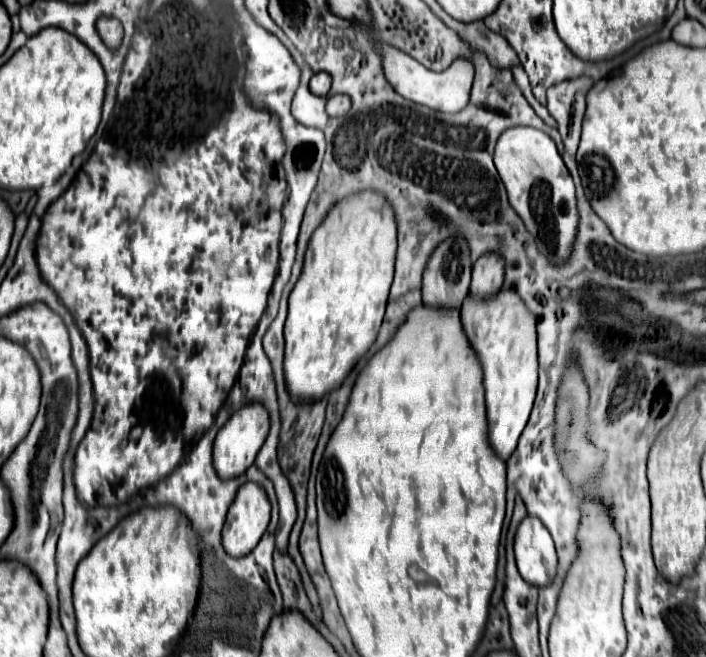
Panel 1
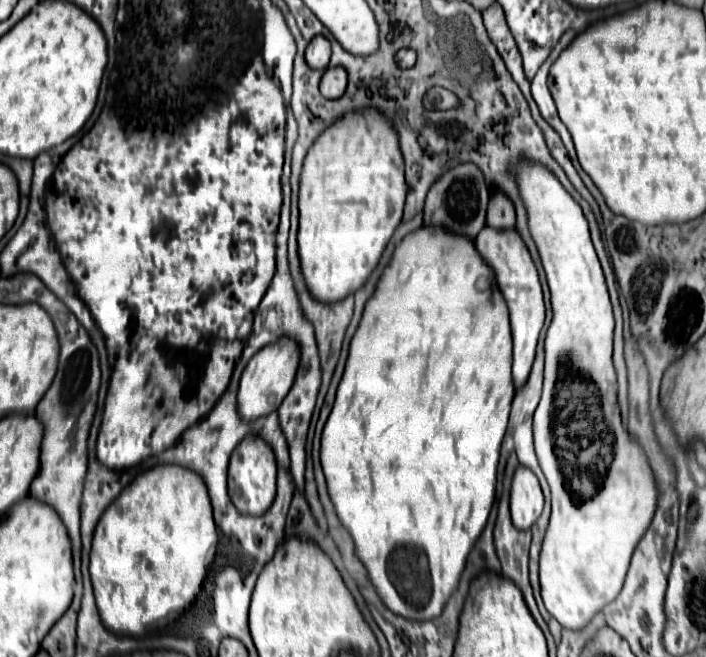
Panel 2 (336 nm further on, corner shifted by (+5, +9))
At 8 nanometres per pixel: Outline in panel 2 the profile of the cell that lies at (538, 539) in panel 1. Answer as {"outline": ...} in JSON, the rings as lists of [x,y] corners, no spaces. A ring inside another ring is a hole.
{"outline":[[[517,466],[511,484],[511,518],[519,530],[529,530],[543,510],[543,492],[527,466]]]}

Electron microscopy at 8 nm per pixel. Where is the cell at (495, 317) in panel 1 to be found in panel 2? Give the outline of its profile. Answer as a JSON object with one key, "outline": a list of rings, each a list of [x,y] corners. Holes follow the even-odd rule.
{"outline":[[[485,226],[485,230],[481,230],[477,234],[475,246],[481,252],[481,256],[487,260],[487,264],[495,270],[499,288],[509,306],[511,330],[513,330],[513,382],[519,388],[521,384],[527,382],[527,376],[531,372],[537,338],[539,338],[539,332],[541,332],[543,320],[545,320],[545,306],[543,306],[539,274],[537,274],[537,268],[531,260],[531,254],[529,254],[525,242],[521,240],[521,236],[517,234],[515,228],[495,230],[491,226]]]}

